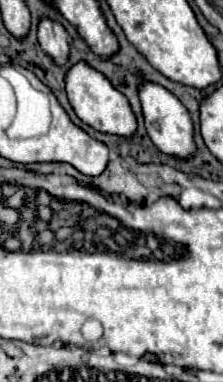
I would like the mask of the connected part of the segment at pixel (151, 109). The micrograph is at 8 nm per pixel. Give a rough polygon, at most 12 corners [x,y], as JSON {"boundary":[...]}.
{"boundary":[[137,85],[145,129],[169,155],[195,153],[193,121],[165,87]]}

